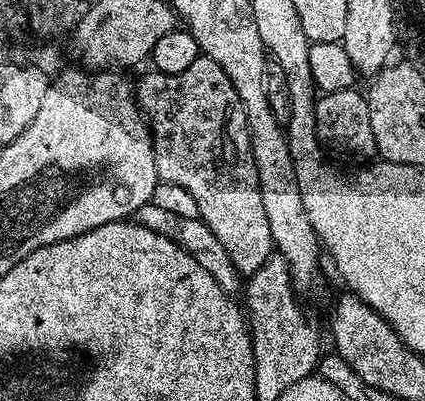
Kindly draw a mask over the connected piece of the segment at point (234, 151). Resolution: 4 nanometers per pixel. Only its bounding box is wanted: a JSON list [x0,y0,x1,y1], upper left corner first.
[134,55,273,275]

